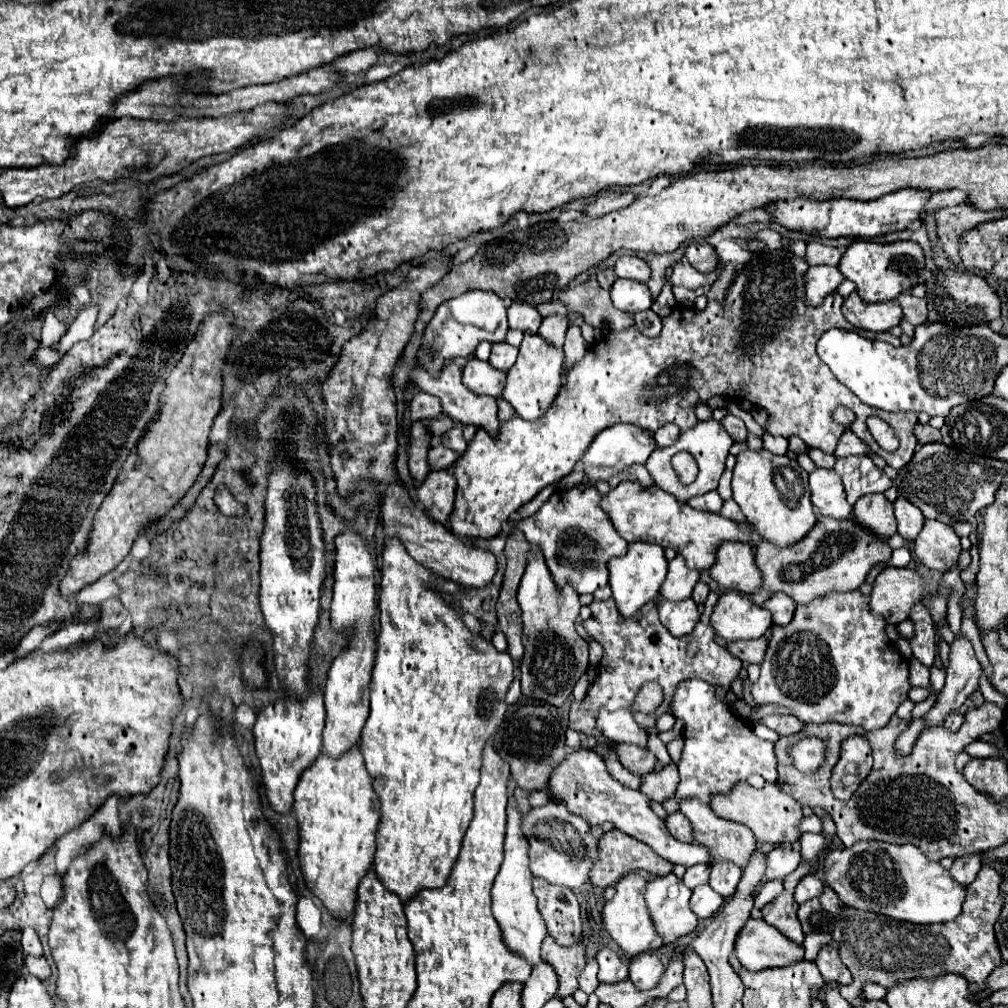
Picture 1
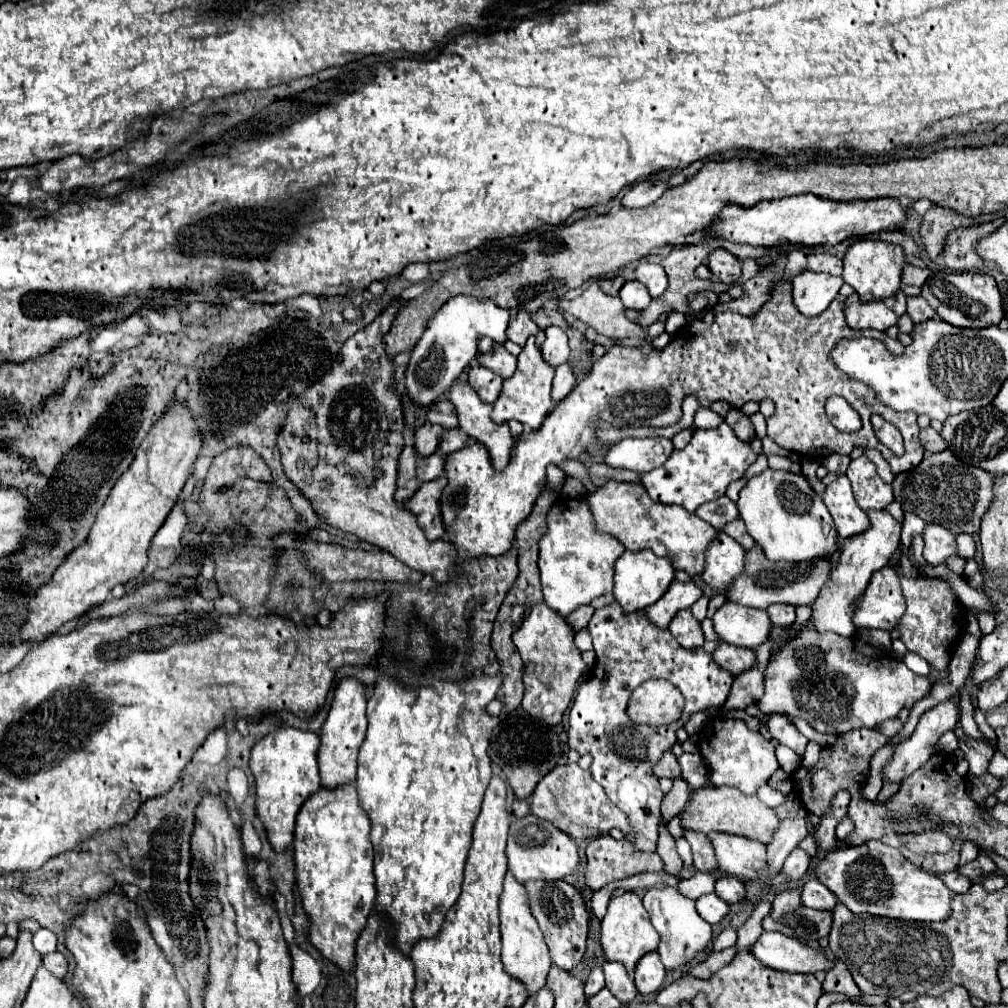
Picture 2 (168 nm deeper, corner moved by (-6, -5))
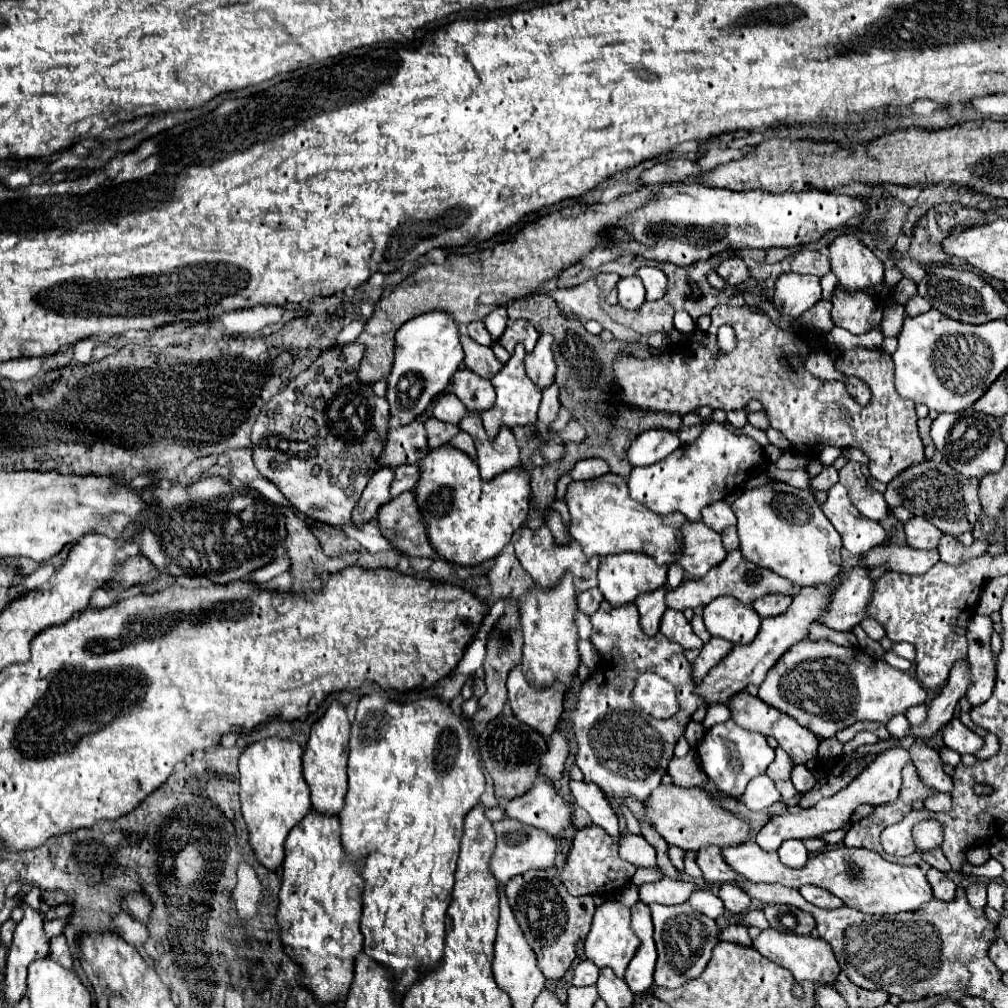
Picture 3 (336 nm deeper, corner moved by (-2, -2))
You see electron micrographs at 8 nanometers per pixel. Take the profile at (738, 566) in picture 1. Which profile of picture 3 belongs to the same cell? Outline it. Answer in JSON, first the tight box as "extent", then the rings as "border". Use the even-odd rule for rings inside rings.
{"extent":[680,521,728,579],"border":[[[702,521],[686,523],[682,535],[684,535],[684,551],[680,565],[694,579],[704,577],[710,569],[720,565],[728,555],[722,545],[720,533],[712,531]]]}

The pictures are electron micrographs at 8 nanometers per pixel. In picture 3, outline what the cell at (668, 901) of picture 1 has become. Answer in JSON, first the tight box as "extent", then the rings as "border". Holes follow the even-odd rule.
{"extent":[652,903,718,989],"border":[[[652,903],[652,923],[654,923],[654,941],[658,951],[654,983],[660,987],[676,989],[684,981],[698,977],[712,957],[712,949],[718,945],[718,927],[716,921],[694,911],[688,903],[680,905],[660,905]]]}

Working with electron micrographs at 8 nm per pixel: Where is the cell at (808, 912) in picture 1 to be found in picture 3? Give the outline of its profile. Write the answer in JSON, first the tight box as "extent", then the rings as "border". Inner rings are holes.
{"extent":[764,905,816,935],"border":[[[766,905],[764,913],[770,927],[782,933],[810,935],[810,931],[816,927],[816,921],[810,913],[790,907],[790,905]]]}

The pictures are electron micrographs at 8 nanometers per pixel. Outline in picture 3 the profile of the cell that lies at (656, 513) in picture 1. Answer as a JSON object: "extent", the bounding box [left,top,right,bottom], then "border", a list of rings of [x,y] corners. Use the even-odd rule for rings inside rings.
{"extent":[566,473,688,565],"border":[[[608,473],[600,479],[574,481],[568,487],[566,503],[570,509],[570,535],[584,547],[586,555],[608,555],[624,551],[644,551],[658,565],[678,563],[682,555],[682,527],[688,519],[682,513],[658,515],[630,497],[626,481]]]}

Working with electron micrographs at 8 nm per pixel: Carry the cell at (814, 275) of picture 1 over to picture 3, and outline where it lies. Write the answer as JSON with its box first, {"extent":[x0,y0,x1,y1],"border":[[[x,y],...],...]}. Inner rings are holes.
{"extent":[772,271,822,317],"border":[[[790,271],[778,277],[772,303],[780,315],[798,317],[820,299],[822,299],[820,277],[800,275],[800,273]]]}

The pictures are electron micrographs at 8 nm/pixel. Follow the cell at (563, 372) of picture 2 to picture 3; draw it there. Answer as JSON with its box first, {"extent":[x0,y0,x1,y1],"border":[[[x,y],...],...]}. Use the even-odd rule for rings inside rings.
{"extent":[538,383,560,429],"border":[[[552,383],[550,387],[544,389],[544,397],[542,397],[542,403],[540,403],[540,409],[538,409],[538,421],[540,421],[540,427],[548,429],[548,427],[552,425],[552,419],[556,419],[558,409],[560,409],[558,387],[556,387],[556,383]]]}

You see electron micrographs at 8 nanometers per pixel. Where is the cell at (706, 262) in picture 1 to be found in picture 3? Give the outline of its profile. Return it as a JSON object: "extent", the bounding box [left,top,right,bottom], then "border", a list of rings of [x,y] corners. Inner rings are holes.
{"extent":[716,257,748,287],"border":[[[730,257],[730,259],[724,259],[716,273],[732,287],[738,287],[742,283],[748,281],[748,267],[744,265],[744,261],[740,257]]]}

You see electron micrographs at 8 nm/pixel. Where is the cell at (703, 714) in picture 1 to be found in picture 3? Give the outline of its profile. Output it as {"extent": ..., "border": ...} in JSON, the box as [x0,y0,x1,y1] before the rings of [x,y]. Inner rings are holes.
{"extent":[698,719,774,795],"border":[[[728,719],[720,725],[710,727],[704,733],[702,743],[698,745],[698,757],[700,757],[704,773],[714,781],[714,785],[720,791],[724,791],[728,795],[742,795],[748,781],[762,775],[766,771],[766,767],[774,761],[774,749],[766,743],[764,735],[752,733],[752,731],[736,725],[734,719]]]}

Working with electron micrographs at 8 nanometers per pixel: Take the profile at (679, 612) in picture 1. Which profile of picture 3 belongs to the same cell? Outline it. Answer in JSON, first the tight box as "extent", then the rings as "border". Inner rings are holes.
{"extent":[660,609,704,649],"border":[[[668,609],[668,611],[664,613],[662,621],[660,621],[660,631],[662,631],[668,639],[680,643],[684,649],[702,649],[702,645],[704,645],[704,643],[700,641],[700,637],[692,631],[692,625],[690,625],[690,621],[684,617],[682,611]]]}

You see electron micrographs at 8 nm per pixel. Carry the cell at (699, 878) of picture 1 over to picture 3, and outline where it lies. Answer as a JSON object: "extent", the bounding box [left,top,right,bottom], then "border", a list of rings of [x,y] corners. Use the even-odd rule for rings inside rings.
{"extent":[640,877,700,905],"border":[[[664,877],[654,883],[640,885],[640,901],[644,903],[664,903],[664,905],[678,905],[688,901],[688,897],[698,891],[700,885],[694,881],[684,879],[670,879]]]}

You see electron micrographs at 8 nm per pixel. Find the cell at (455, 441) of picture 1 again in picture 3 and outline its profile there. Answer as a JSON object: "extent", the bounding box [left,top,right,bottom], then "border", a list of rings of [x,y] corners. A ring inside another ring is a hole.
{"extent":[424,417,460,449],"border":[[[430,417],[424,425],[426,425],[426,431],[428,431],[428,447],[430,449],[436,449],[440,445],[448,445],[450,439],[460,433],[458,425],[450,425],[450,423],[438,421],[434,417]]]}

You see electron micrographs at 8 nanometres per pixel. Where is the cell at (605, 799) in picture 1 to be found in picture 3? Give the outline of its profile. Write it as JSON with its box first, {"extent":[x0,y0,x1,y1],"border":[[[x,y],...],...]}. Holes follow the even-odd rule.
{"extent":[504,777,574,835],"border":[[[538,777],[534,787],[504,805],[504,811],[520,823],[528,823],[548,831],[550,835],[562,835],[574,827],[572,805],[560,793],[560,789],[544,777]]]}

